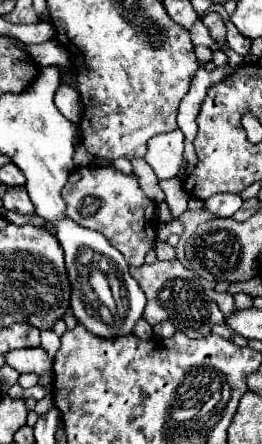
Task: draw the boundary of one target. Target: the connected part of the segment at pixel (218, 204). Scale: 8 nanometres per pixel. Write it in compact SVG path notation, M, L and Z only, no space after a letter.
M217 193L205 201L203 209L215 217L233 217L233 213L241 207L241 203L243 203L241 197L235 193Z

